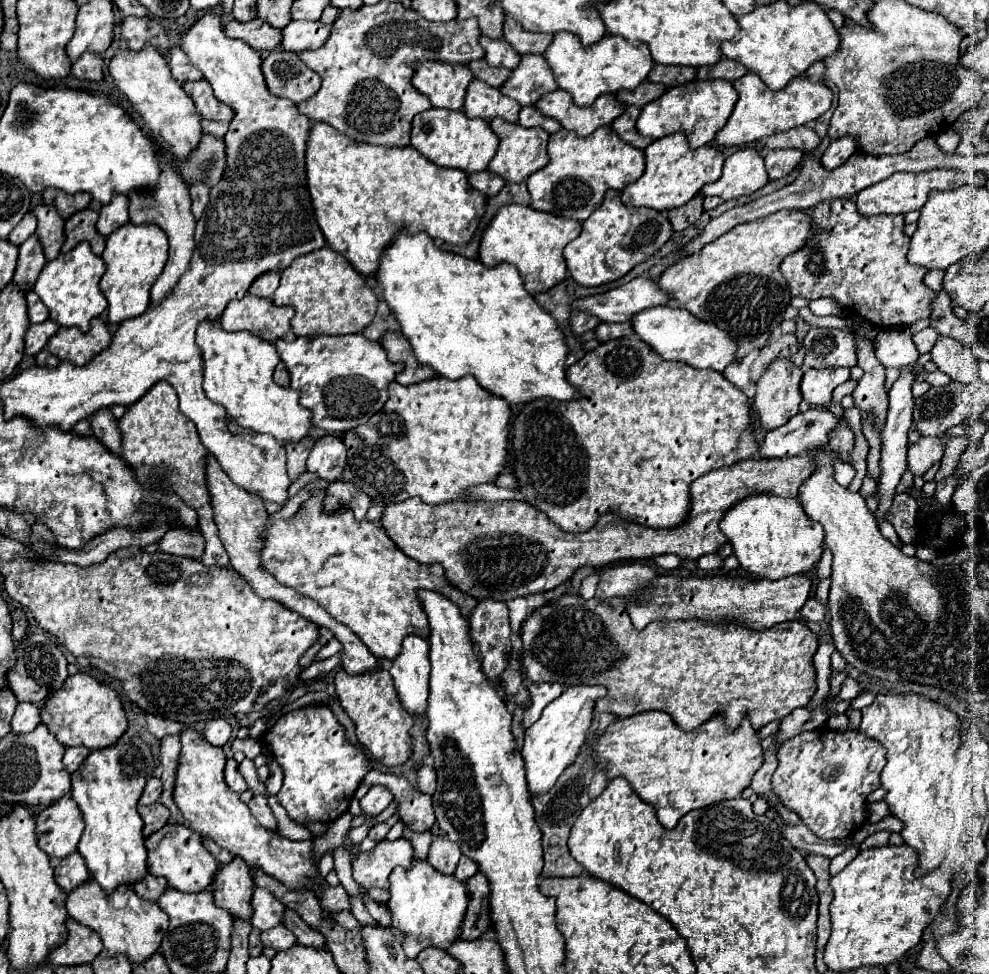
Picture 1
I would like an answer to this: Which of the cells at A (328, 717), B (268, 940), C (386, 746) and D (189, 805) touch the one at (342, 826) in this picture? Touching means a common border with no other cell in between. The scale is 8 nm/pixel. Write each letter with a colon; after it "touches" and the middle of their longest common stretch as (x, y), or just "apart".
A: touches (339, 817)
B: apart
C: apart
D: touches (314, 849)

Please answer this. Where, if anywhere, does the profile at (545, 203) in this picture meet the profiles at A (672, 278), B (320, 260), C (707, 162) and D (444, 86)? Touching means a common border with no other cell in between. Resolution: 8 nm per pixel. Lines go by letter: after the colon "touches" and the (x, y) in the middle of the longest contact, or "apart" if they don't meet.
A: apart
B: apart
C: touches (640, 175)
D: apart

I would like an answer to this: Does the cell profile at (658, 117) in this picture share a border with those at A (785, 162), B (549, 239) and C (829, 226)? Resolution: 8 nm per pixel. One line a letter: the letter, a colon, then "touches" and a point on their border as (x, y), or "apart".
A: apart
B: apart
C: apart

